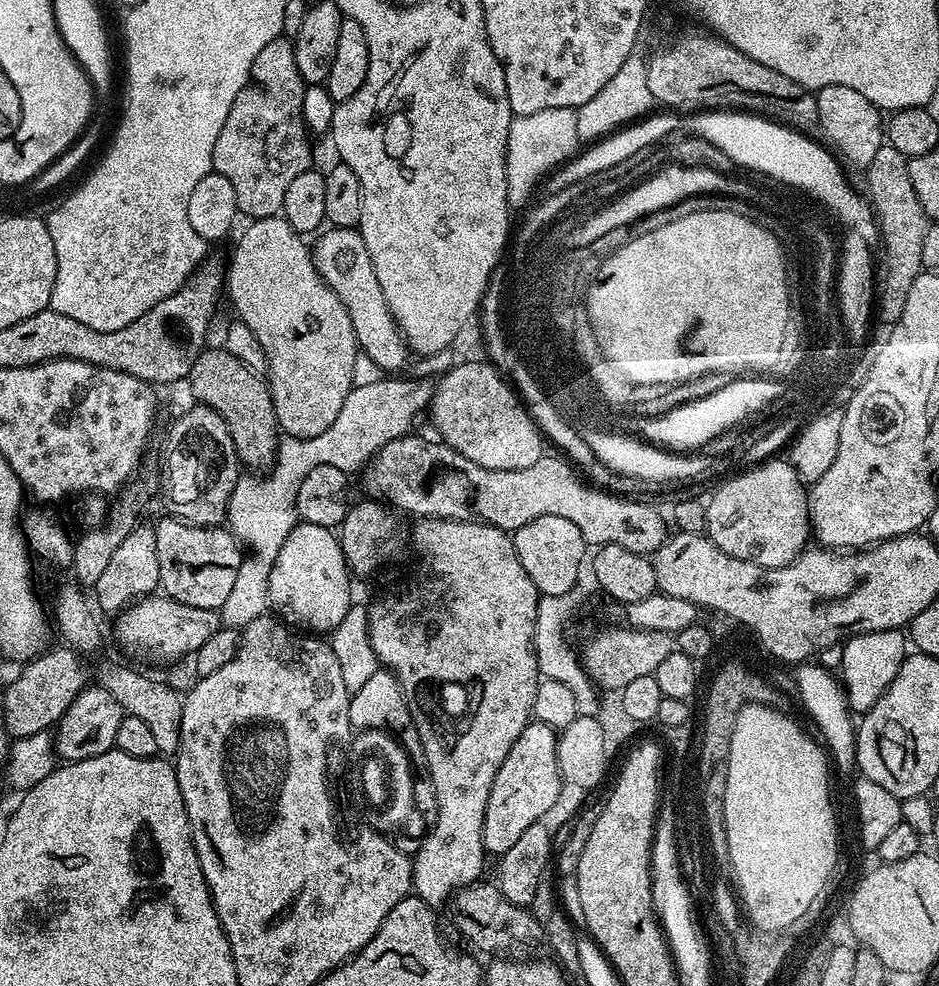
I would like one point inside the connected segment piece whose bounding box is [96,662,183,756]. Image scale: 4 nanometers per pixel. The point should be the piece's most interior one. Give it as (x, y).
(159, 705)

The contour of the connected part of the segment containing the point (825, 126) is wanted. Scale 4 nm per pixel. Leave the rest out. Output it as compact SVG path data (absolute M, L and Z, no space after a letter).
M826 86L815 93L815 98L818 102L819 131L824 132L825 136L823 139L845 161L848 159L860 170L867 169L874 154L878 154L878 150L886 142L886 124L882 119L881 109L875 108L866 98L862 98L858 90L850 90L850 86Z

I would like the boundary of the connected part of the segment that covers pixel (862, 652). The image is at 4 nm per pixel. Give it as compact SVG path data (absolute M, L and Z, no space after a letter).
M895 628L894 630L874 630L866 634L857 634L849 636L843 641L842 666L838 672L842 677L848 706L853 713L869 712L874 706L874 702L878 702L878 698L882 698L882 694L890 686L890 682L894 682L894 674L898 674L906 655L904 640L906 644L905 633L901 629Z

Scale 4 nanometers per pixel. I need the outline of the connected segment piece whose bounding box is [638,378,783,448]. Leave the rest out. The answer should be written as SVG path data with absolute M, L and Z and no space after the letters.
M733 378L729 384L722 386L722 390L714 390L710 398L698 398L698 402L678 406L678 410L670 410L670 414L662 414L658 419L655 416L649 416L651 426L642 425L638 428L639 439L657 446L673 443L677 448L691 439L704 441L705 434L710 434L712 430L717 432L724 427L724 424L739 419L747 412L755 411L764 401L771 401L775 398L783 388L780 380L744 379L748 378Z

